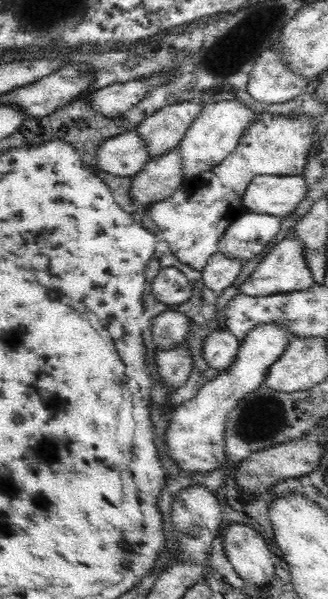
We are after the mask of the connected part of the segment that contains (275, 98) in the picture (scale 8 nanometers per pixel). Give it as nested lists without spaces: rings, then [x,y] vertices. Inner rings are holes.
[[[270,49],[259,55],[249,69],[244,92],[254,102],[274,105],[286,103],[300,95],[300,91],[309,83],[306,78],[288,70],[278,54]]]

